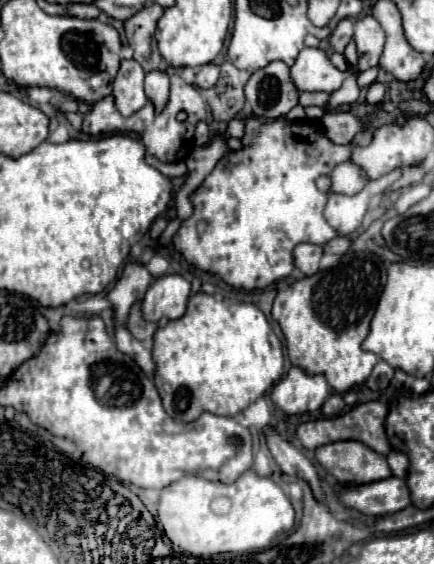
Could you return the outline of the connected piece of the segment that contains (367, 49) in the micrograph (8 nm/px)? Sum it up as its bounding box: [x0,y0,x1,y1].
[354,16,384,70]

